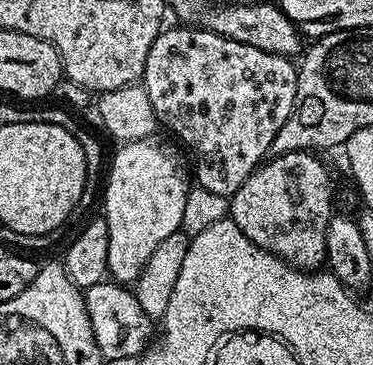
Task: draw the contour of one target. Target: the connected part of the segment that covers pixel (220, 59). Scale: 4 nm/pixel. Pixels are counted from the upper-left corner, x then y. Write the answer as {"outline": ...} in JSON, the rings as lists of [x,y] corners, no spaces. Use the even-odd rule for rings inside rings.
{"outline":[[[163,28],[152,43],[140,84],[148,91],[148,99],[152,103],[152,111],[156,111],[159,126],[163,130],[171,129],[175,133],[173,136],[198,156],[192,161],[197,188],[199,185],[214,197],[229,199],[244,183],[244,179],[251,177],[254,170],[267,160],[272,139],[276,139],[276,131],[284,127],[294,106],[298,71],[289,57],[260,51],[260,47],[248,47],[248,43],[236,43],[206,29],[177,28]]]}

